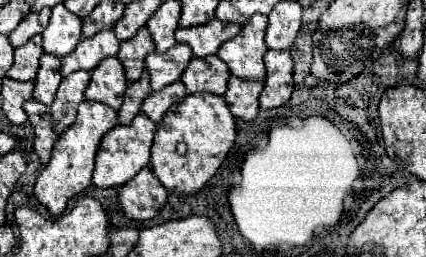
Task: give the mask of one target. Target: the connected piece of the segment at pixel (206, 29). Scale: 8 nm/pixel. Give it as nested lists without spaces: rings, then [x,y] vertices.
[[[212,19],[196,27],[178,27],[176,41],[190,45],[194,57],[208,57],[208,55],[214,55],[222,43],[226,43],[240,31],[242,31],[242,25]]]

